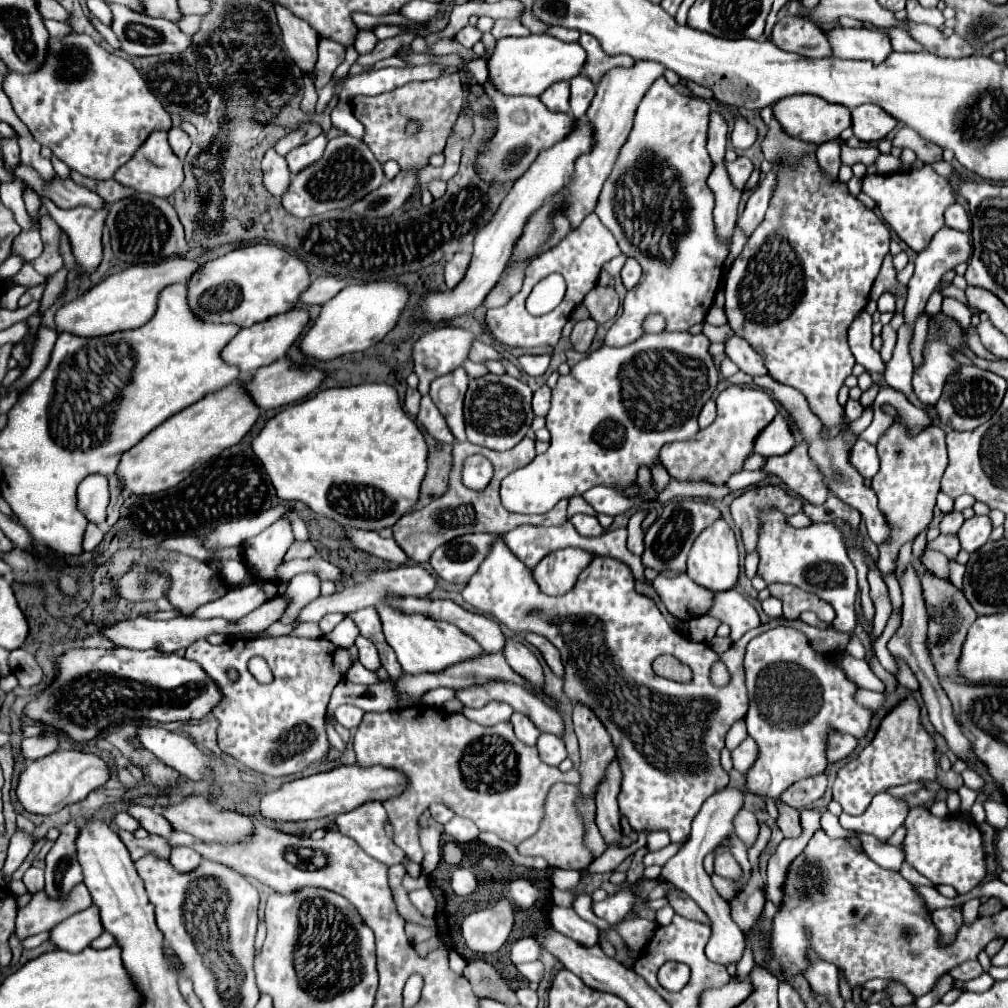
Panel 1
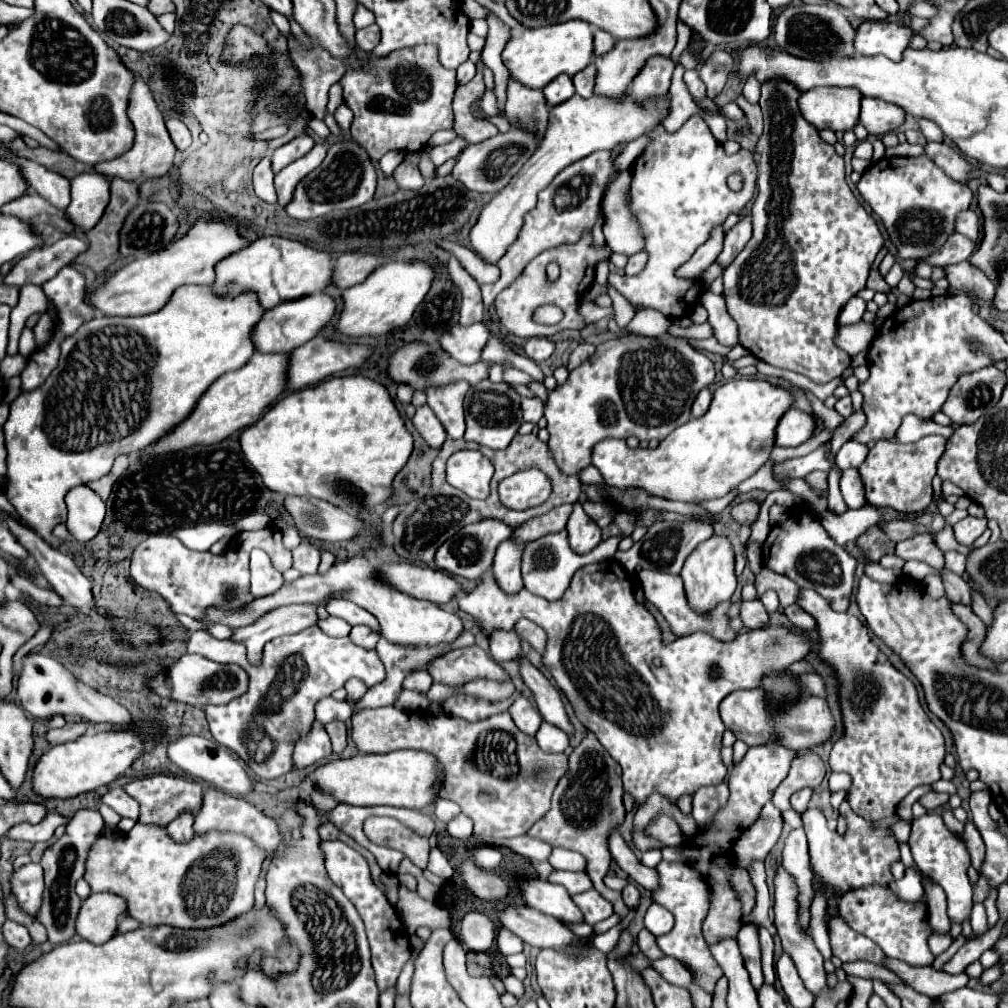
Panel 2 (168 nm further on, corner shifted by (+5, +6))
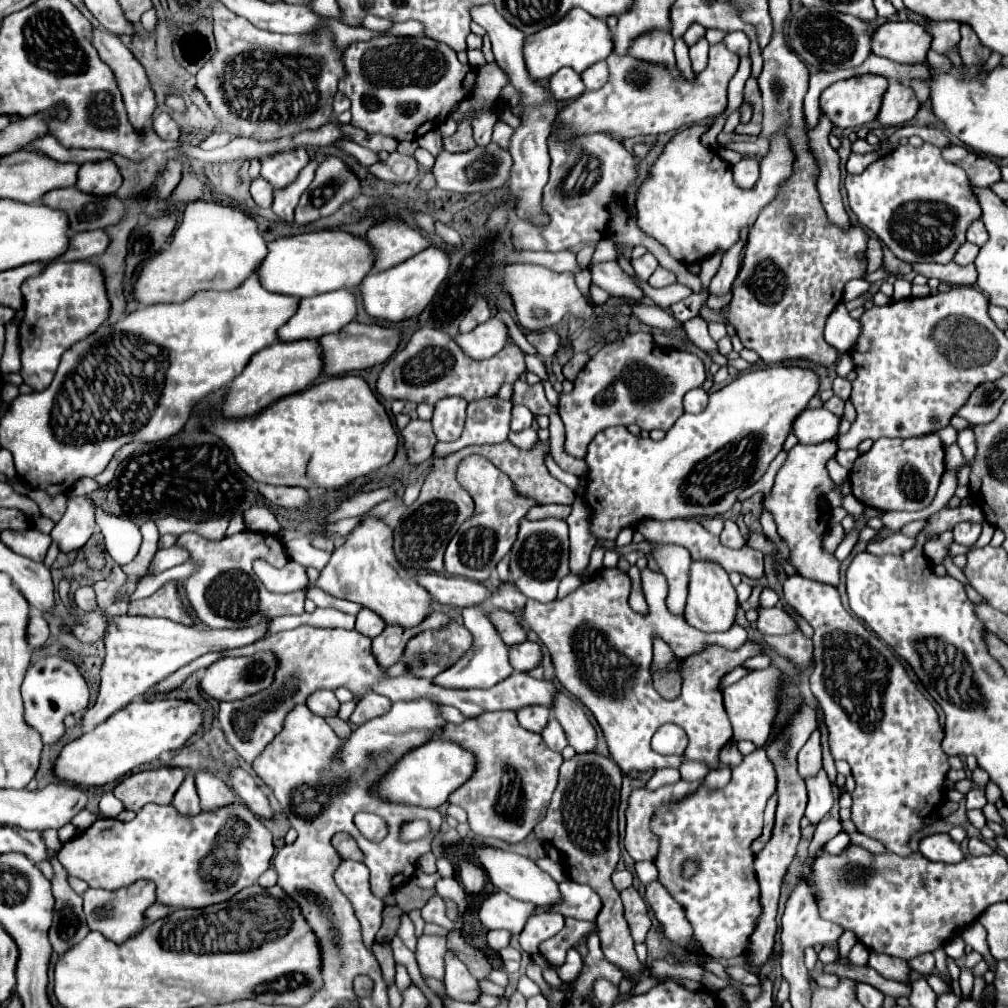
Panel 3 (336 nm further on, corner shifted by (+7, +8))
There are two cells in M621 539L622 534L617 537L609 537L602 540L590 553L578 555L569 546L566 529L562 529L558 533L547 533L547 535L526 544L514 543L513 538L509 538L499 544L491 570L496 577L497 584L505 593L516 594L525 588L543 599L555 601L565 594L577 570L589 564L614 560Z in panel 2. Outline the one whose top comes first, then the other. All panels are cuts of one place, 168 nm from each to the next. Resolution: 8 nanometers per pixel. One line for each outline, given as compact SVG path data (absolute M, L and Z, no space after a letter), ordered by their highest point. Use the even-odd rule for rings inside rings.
M562 529L558 533L547 533L547 535L538 537L534 541L527 542L521 555L521 575L524 588L548 601L558 600L565 594L577 570L589 564L614 560L621 539L622 534L602 540L599 545L595 546L595 549L592 549L590 553L586 553L586 555L578 555L571 550L566 529Z
M513 538L499 544L491 568L497 584L508 594L519 593L524 589L521 575L521 555L526 544L513 542Z

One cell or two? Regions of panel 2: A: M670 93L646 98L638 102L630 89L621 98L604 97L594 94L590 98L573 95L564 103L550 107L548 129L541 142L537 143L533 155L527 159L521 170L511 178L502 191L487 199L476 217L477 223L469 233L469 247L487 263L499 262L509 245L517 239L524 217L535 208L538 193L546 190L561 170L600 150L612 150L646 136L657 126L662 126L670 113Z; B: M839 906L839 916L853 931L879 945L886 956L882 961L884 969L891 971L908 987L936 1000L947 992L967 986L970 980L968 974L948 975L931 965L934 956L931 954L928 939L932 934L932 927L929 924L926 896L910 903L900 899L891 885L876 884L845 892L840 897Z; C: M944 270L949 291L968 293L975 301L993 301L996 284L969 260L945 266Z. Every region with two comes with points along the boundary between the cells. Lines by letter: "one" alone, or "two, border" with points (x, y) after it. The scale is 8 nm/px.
A: one
B: two, border (886, 957), (889, 956), (914, 965), (930, 965)
C: one

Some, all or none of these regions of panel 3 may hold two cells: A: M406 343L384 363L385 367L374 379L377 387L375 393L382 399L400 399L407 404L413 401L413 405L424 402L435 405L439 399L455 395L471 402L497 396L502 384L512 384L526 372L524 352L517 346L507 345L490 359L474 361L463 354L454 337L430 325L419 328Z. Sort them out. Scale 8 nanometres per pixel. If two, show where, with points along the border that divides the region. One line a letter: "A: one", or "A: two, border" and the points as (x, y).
A: one

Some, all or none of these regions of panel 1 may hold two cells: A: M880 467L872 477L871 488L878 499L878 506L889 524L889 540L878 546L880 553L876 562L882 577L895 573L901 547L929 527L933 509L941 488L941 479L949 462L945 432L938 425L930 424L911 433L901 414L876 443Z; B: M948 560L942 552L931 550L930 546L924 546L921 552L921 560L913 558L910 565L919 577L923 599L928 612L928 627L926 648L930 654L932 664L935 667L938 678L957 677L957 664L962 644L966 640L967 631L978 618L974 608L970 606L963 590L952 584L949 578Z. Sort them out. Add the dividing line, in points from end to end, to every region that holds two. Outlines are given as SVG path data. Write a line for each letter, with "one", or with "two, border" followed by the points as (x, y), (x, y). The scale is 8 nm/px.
A: one
B: two, border (921, 560), (938, 577), (948, 578)

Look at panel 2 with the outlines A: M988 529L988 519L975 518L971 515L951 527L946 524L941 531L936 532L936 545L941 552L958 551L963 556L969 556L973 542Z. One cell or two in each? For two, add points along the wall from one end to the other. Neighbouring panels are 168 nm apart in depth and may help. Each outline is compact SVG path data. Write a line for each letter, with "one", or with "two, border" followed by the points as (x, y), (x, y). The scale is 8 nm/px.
A: two, border (952, 527), (953, 536), (961, 544), (971, 546)

